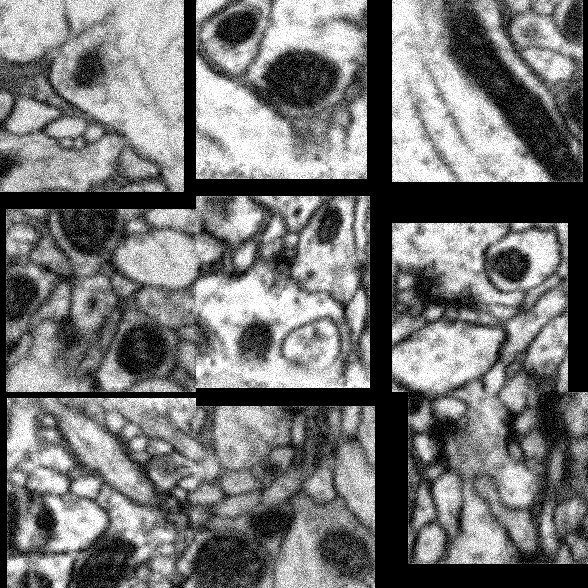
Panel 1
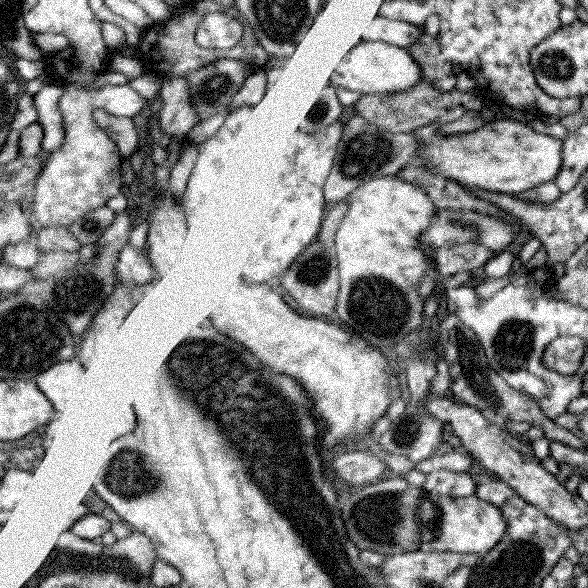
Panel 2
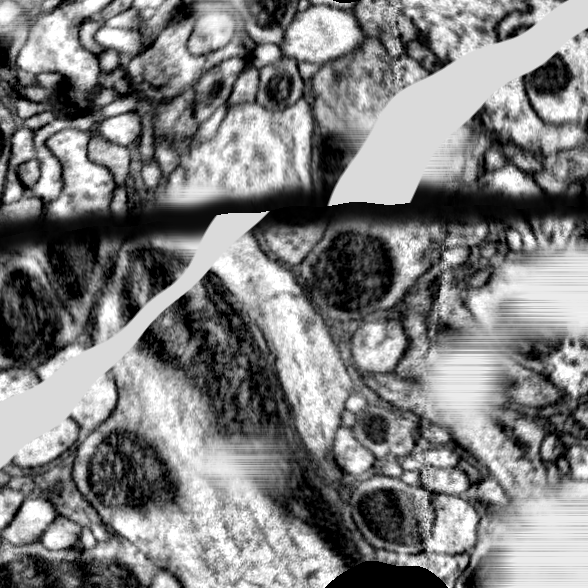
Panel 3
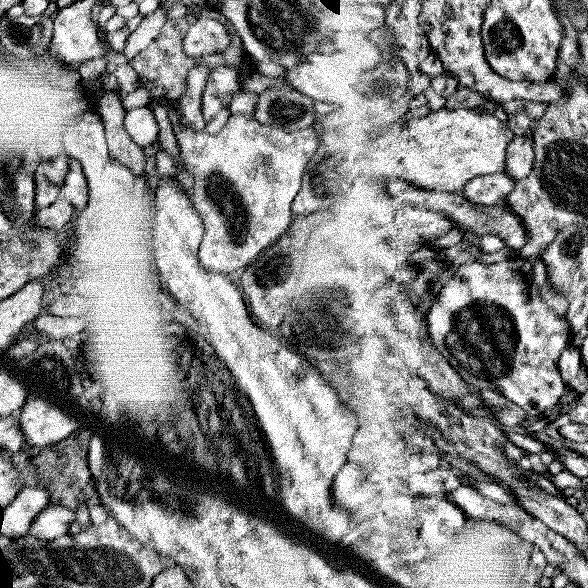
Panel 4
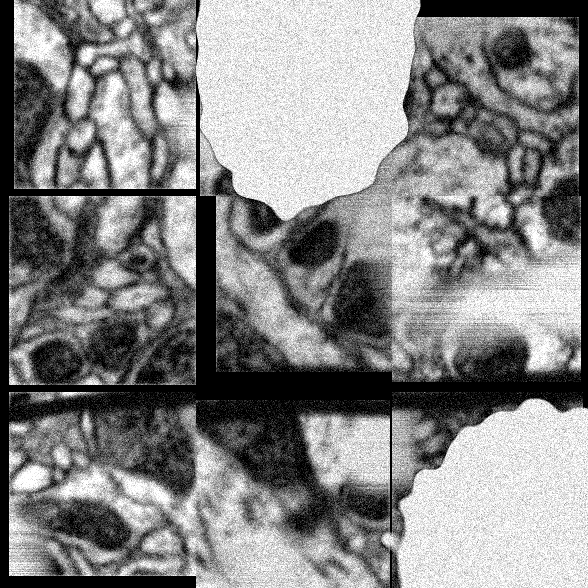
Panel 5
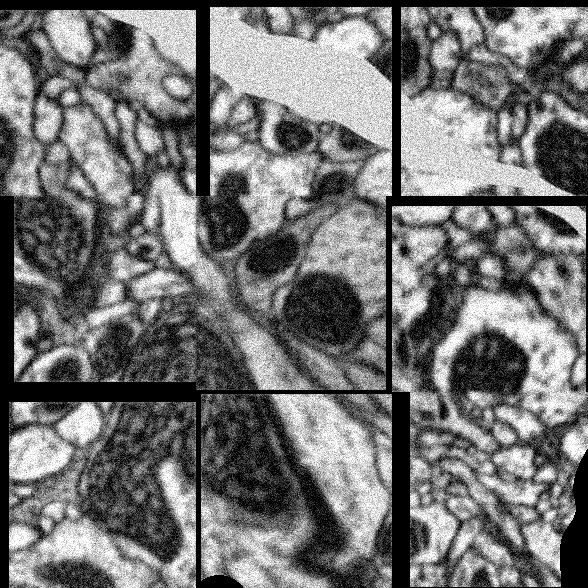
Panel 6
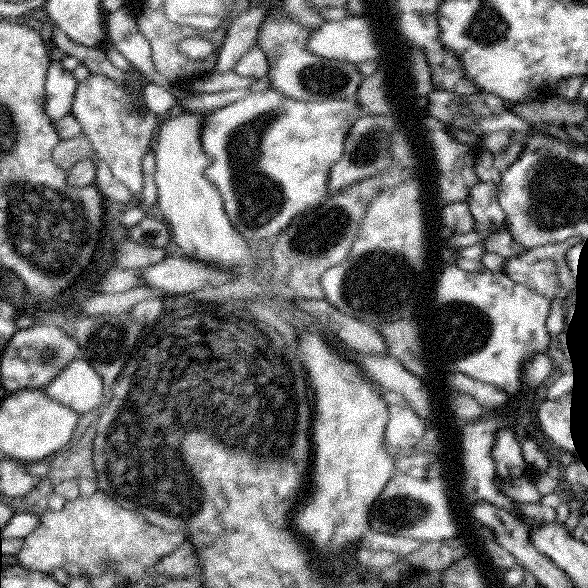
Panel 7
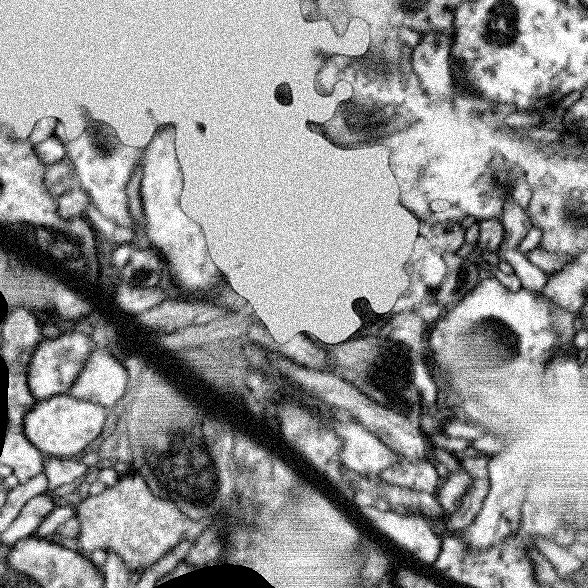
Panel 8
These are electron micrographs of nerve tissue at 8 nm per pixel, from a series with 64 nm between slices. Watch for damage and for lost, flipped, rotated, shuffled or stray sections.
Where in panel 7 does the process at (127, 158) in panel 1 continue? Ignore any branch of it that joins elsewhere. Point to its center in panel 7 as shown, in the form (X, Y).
(182, 563)

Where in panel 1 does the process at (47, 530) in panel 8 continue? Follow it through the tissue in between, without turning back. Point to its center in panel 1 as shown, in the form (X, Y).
(66, 127)

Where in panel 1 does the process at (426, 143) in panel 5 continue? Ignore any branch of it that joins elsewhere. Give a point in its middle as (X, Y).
(443, 356)

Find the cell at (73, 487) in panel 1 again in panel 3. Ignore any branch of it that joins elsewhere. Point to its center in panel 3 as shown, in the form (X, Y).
(487, 493)

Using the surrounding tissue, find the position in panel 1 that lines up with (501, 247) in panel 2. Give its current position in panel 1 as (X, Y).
(244, 233)

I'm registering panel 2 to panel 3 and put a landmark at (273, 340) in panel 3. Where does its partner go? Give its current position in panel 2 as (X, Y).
(316, 381)

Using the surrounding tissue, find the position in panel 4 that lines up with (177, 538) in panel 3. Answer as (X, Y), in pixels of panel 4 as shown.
(178, 529)

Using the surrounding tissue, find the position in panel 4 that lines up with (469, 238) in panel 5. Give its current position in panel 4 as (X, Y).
(461, 221)

